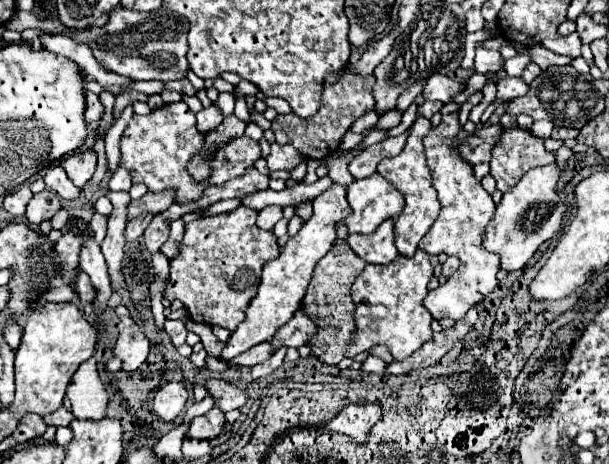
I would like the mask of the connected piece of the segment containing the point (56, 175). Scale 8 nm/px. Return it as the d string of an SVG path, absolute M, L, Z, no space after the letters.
M52 164L50 166L48 174L44 176L44 182L46 182L46 186L48 186L50 192L56 192L62 200L68 200L68 202L70 200L78 200L80 194L82 194L82 190L76 188L70 182L70 178L64 174L64 170L58 164Z

